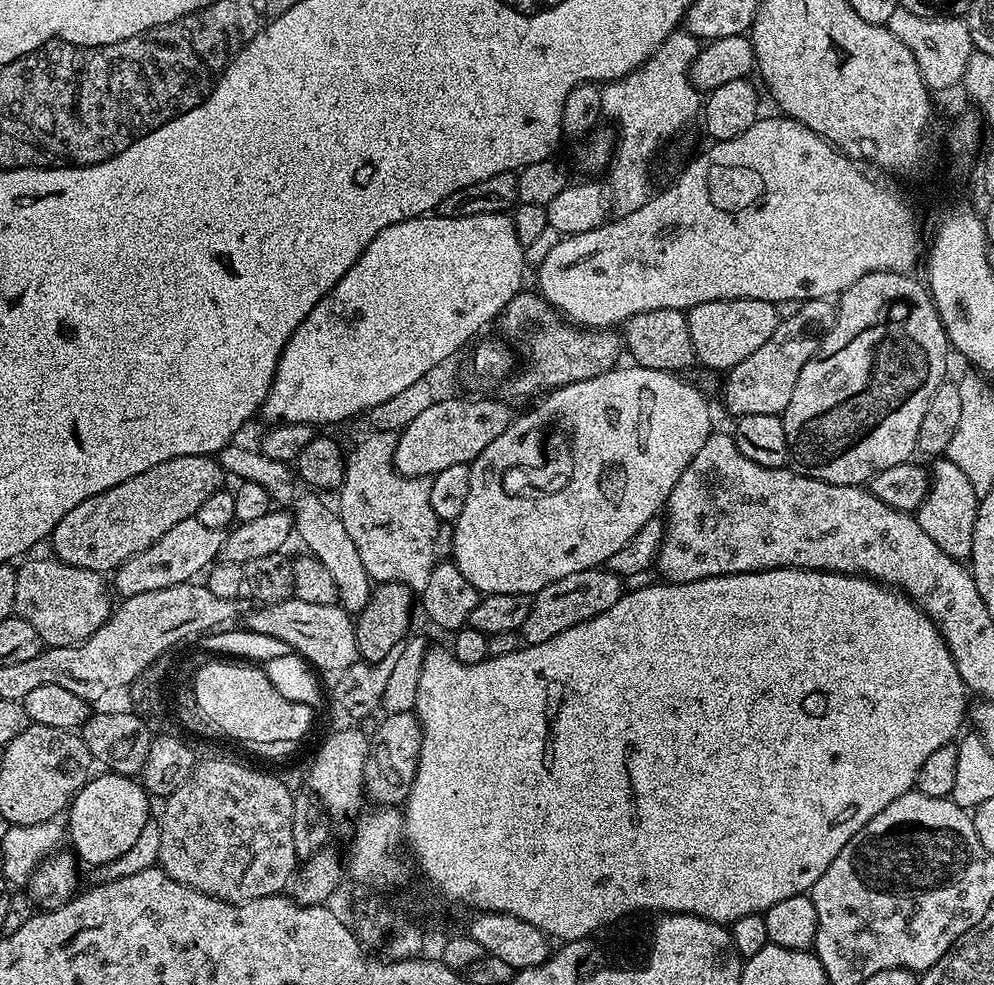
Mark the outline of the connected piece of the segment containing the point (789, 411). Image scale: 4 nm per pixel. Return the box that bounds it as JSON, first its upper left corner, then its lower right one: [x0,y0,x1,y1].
[782,272,949,486]

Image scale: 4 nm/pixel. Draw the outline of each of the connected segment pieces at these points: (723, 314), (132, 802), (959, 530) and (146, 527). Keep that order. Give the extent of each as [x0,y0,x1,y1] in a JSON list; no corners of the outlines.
[[686,300,781,374],[66,770,150,866],[914,458,978,561],[50,456,226,574]]

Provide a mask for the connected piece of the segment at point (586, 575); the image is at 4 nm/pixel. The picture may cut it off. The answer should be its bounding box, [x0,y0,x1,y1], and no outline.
[519,567,626,645]

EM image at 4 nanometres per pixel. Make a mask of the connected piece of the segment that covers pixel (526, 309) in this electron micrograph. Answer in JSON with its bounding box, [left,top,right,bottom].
[498,290,622,396]

